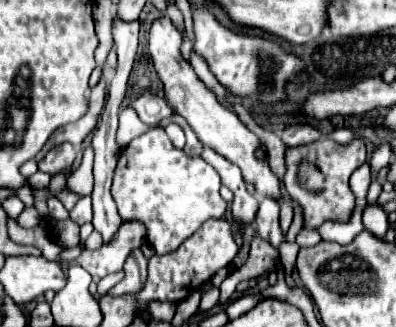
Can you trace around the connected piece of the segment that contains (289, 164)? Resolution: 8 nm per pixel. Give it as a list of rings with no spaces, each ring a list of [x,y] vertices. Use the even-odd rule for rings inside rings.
[[[324,138],[324,140],[308,144],[308,146],[296,146],[296,148],[286,150],[286,156],[284,156],[284,164],[286,164],[284,186],[286,186],[288,194],[304,208],[304,228],[316,230],[326,220],[332,220],[332,222],[348,222],[350,220],[354,206],[356,206],[356,196],[352,194],[348,180],[350,180],[350,174],[366,162],[366,156],[368,156],[366,144],[362,140],[352,140],[350,144],[336,144],[328,138]],[[300,162],[310,162],[322,172],[322,176],[326,180],[324,190],[312,192],[312,190],[304,188],[300,182],[296,182]]]

